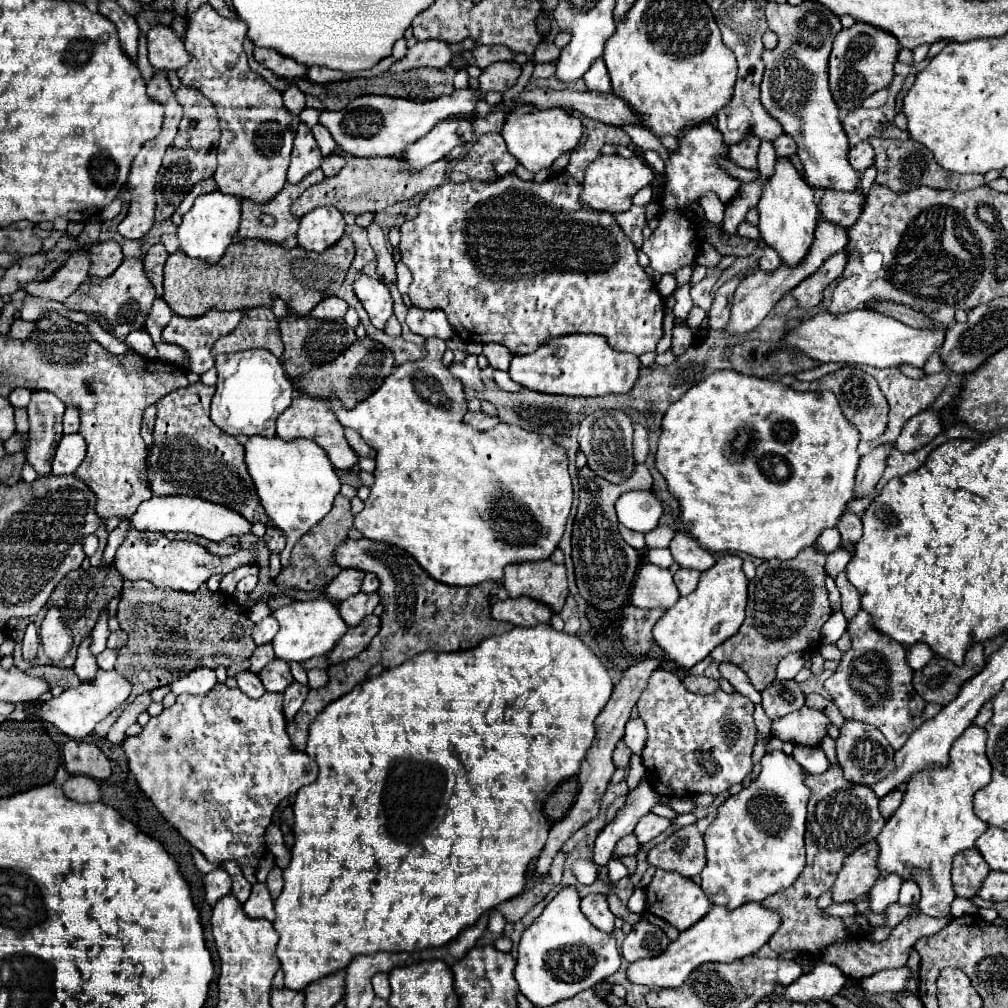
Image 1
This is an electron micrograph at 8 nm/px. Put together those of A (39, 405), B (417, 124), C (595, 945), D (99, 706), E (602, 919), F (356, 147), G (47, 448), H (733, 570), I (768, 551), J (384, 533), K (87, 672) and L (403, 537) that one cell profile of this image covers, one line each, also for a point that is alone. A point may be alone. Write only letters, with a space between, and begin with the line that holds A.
A G
B F
C
D
E
H
I
J L
K

